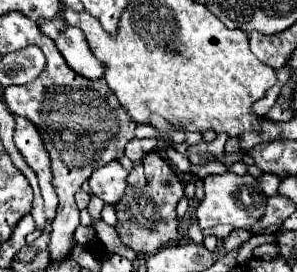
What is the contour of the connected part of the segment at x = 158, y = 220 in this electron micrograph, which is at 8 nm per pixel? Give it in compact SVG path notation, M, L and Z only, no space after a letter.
M150 152L144 156L144 166L146 166L146 178L148 186L146 188L132 188L128 186L126 194L122 200L116 204L116 214L118 214L118 226L116 232L120 240L130 246L134 252L140 252L144 256L150 256L176 240L178 236L178 218L176 218L176 206L180 198L184 196L184 186L174 172L174 168L158 154Z

